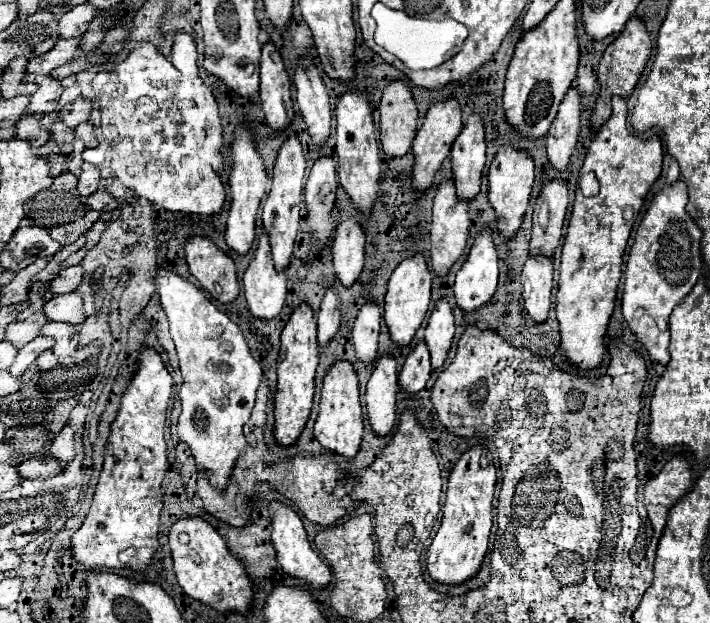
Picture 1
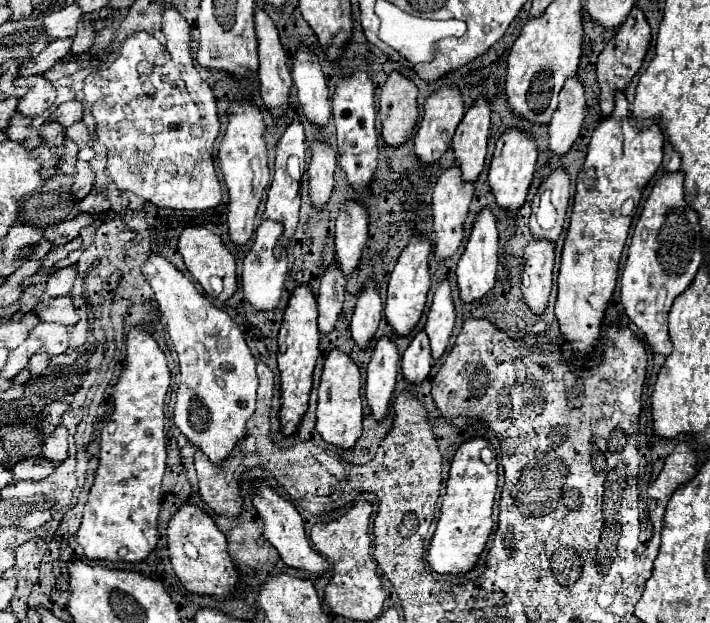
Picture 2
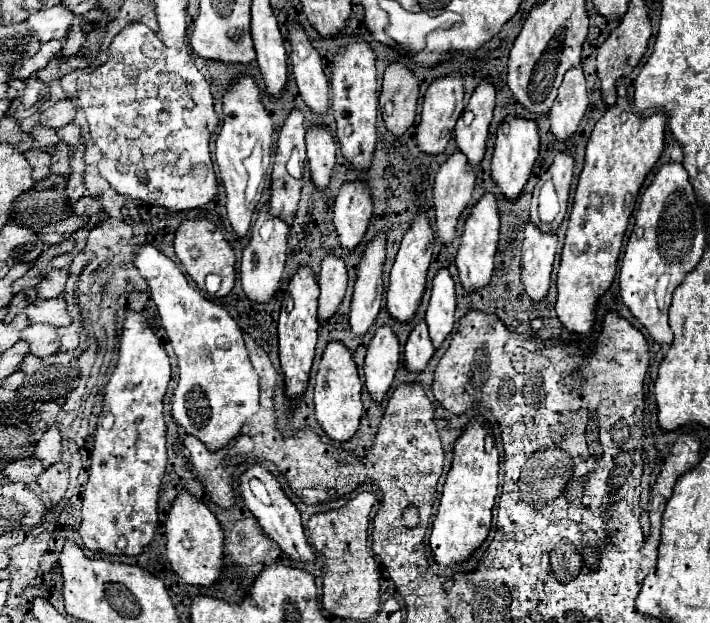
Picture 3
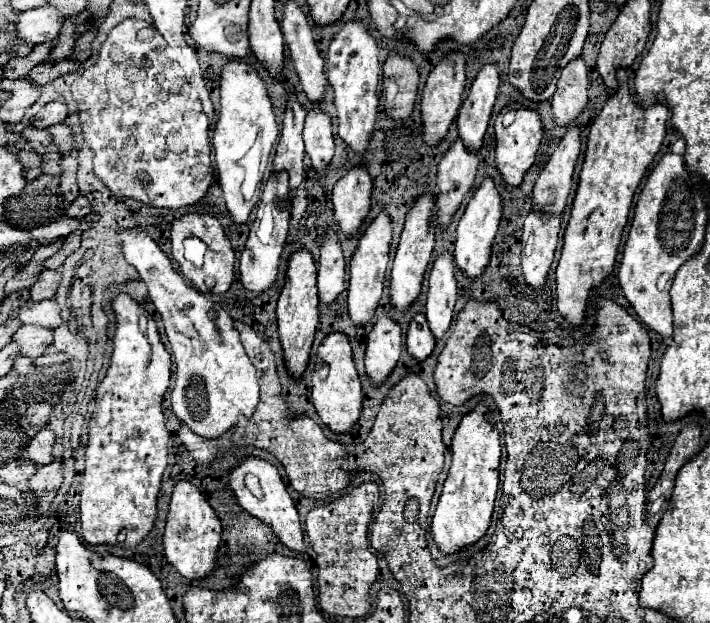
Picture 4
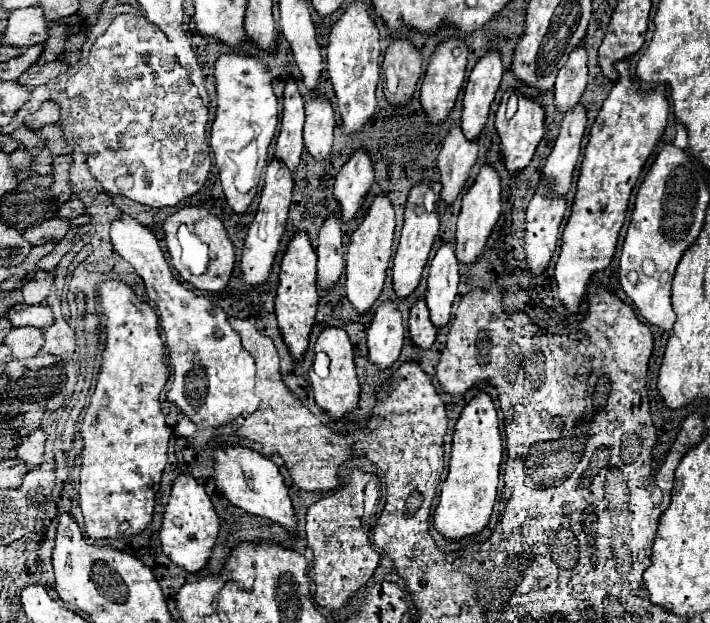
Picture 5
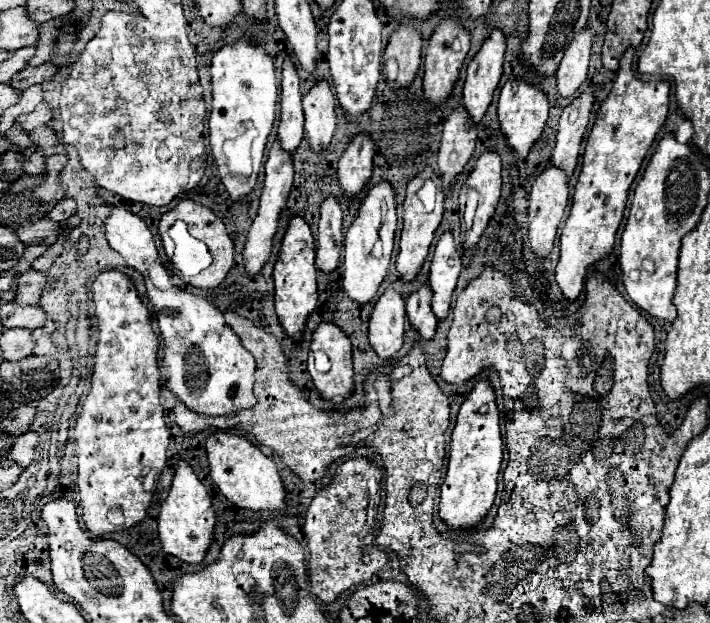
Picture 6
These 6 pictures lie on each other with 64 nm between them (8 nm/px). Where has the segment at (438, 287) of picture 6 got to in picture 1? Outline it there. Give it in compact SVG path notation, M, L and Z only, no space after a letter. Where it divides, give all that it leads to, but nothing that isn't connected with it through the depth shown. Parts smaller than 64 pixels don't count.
M440 298L436 302L434 312L428 318L426 338L424 338L428 352L430 352L430 358L432 358L432 370L438 370L446 362L452 340L454 340L452 308L446 298Z

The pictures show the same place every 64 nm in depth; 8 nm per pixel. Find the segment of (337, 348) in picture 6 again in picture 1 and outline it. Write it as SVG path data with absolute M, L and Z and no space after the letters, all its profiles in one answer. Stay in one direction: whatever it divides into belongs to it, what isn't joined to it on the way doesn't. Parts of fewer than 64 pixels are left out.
M334 362L330 372L324 378L322 386L322 398L320 398L320 412L314 426L314 436L322 444L322 448L344 456L346 460L352 460L358 454L360 440L362 440L362 406L358 400L358 376L350 362Z

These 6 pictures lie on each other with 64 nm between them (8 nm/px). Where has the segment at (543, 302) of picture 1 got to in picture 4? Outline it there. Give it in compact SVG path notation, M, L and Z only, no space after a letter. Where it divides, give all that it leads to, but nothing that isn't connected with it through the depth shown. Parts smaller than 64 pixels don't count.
M530 212L522 230L522 276L534 290L546 284L560 232L562 216L544 218L544 214Z

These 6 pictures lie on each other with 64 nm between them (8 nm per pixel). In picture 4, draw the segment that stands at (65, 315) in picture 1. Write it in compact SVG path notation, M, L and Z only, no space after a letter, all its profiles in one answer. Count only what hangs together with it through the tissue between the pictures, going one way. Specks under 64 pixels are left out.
M44 300L44 302L36 302L36 304L26 302L20 308L18 318L24 324L38 324L38 326L46 326L46 328L58 328L64 322L56 300Z

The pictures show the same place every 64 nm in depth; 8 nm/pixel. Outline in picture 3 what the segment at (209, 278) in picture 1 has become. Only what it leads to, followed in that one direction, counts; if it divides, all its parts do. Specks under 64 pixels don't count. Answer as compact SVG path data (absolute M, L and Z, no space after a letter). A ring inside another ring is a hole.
M186 220L186 222L182 222L178 232L176 232L174 250L176 250L178 260L184 264L188 276L198 284L200 290L206 290L204 278L208 274L220 274L222 276L222 286L220 286L216 296L224 298L224 296L230 294L230 290L234 288L234 280L236 280L236 270L234 270L234 262L236 260L234 260L234 252L230 248L230 244L224 240L222 232L212 222L208 222L208 220ZM190 248L192 256L186 256ZM199 252L200 256L198 256Z

